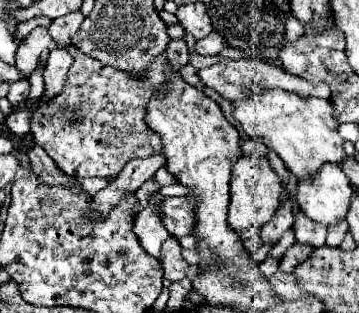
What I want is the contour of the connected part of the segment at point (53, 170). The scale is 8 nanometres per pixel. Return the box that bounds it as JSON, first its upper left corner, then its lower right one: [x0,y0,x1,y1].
[27,146,79,188]

